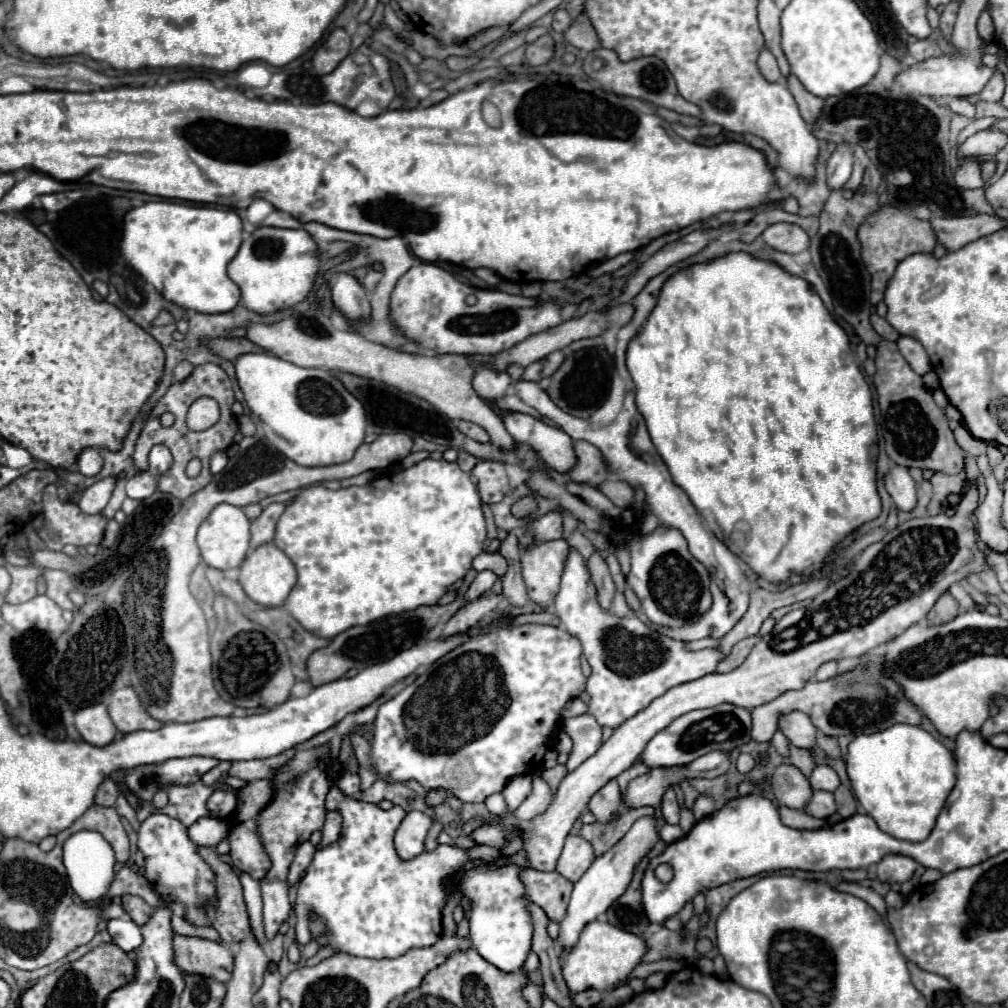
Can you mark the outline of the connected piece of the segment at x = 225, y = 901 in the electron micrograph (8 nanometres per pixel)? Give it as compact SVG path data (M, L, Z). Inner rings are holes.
M198 848L198 852L212 866L218 878L218 906L214 928L220 932L224 942L242 942L250 936L250 920L242 898L240 880L236 872L232 874L232 866L224 864L212 848ZM228 874L232 876L232 880L228 880Z

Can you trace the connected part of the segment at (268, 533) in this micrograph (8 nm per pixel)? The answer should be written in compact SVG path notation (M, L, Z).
M270 504L268 508L264 508L264 512L252 522L252 540L250 540L250 548L254 550L256 546L268 544L274 538L274 528L276 522L280 518L280 514L284 512L284 504Z

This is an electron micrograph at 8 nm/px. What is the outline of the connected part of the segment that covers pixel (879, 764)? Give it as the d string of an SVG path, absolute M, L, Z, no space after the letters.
M894 724L882 732L860 734L850 742L848 776L852 792L882 832L908 842L922 842L932 832L936 818L956 784L954 756L920 726Z

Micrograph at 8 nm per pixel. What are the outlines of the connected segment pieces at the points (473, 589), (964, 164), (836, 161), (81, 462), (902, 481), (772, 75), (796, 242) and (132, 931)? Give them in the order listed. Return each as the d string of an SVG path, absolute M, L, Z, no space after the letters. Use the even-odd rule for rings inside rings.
M484 570L476 576L476 580L472 582L472 586L466 592L466 600L476 600L478 596L482 596L484 592L488 592L492 588L492 584L496 582L496 574L490 570Z
M966 158L960 162L960 168L954 176L954 182L956 186L960 186L962 190L974 190L974 188L982 188L984 186L984 180L980 176L980 166L978 162Z
M840 144L836 152L830 156L826 166L826 182L830 190L840 190L852 172L852 148L846 144Z
M86 448L78 458L78 472L84 476L96 476L102 470L102 456L96 448Z
M896 466L886 476L886 490L896 502L898 510L912 512L916 508L916 484L908 474L908 468Z
M764 48L760 52L760 58L758 58L758 70L762 74L762 78L766 82L778 82L780 80L780 70L778 70L778 64L776 64L776 58L772 56L772 52L768 48Z
M778 222L768 226L762 236L760 236L770 248L786 252L786 254L798 254L802 250L806 250L810 246L810 238L808 234L796 226L796 224L786 224L786 222Z
M118 918L118 920L108 920L108 932L112 936L112 940L124 950L124 952L132 952L142 944L142 934L140 934L140 926L134 924L132 920L126 918Z

